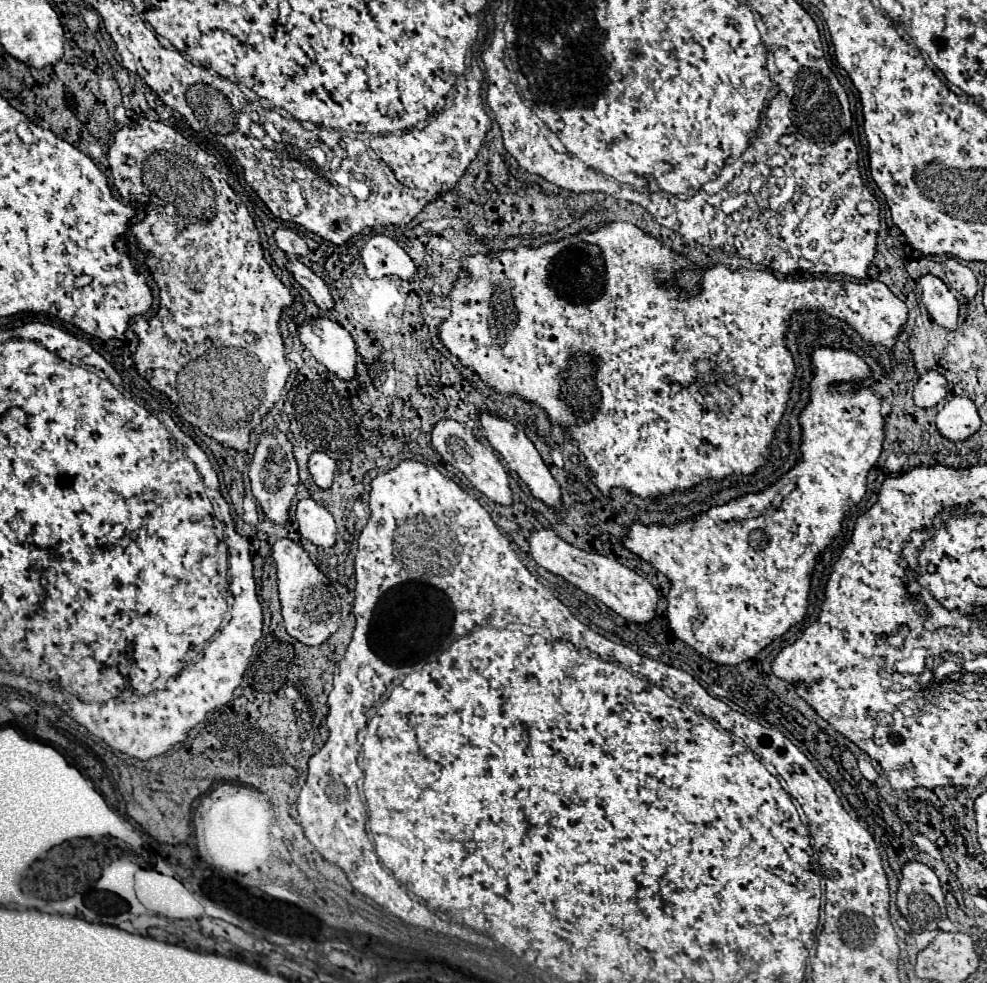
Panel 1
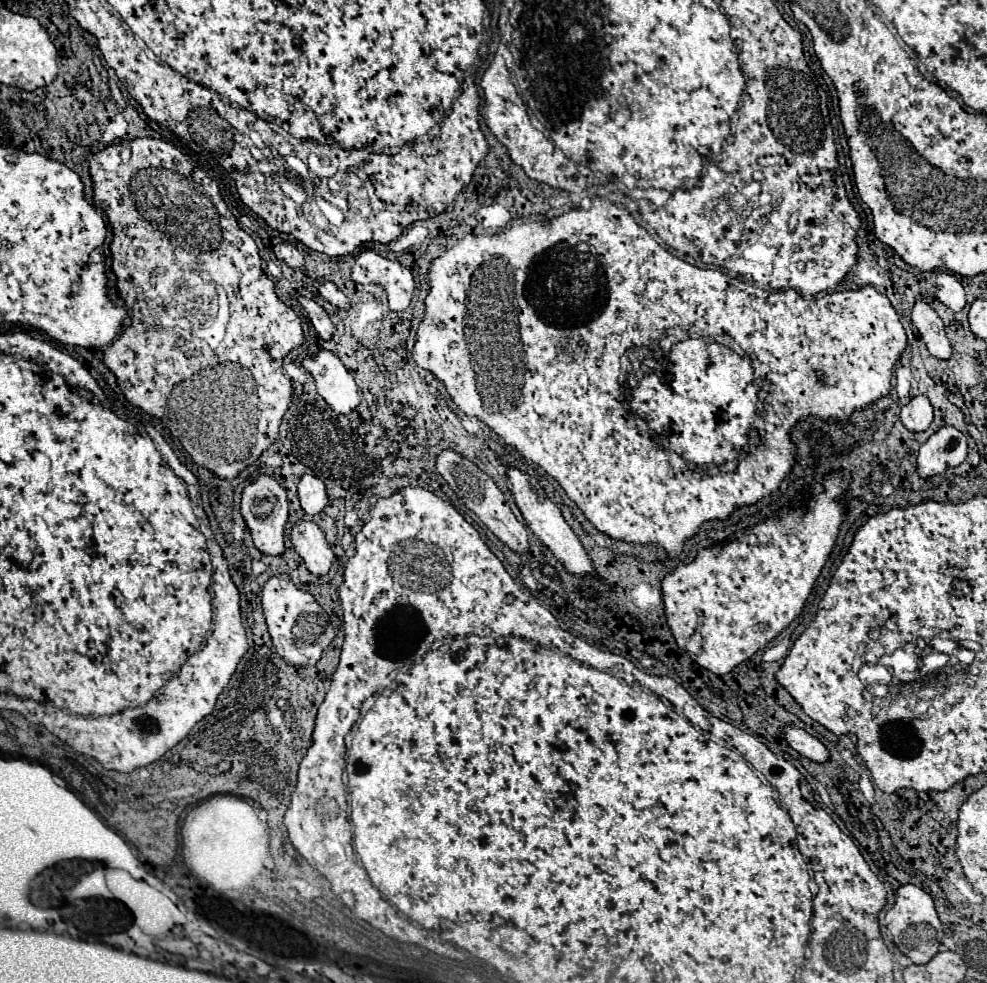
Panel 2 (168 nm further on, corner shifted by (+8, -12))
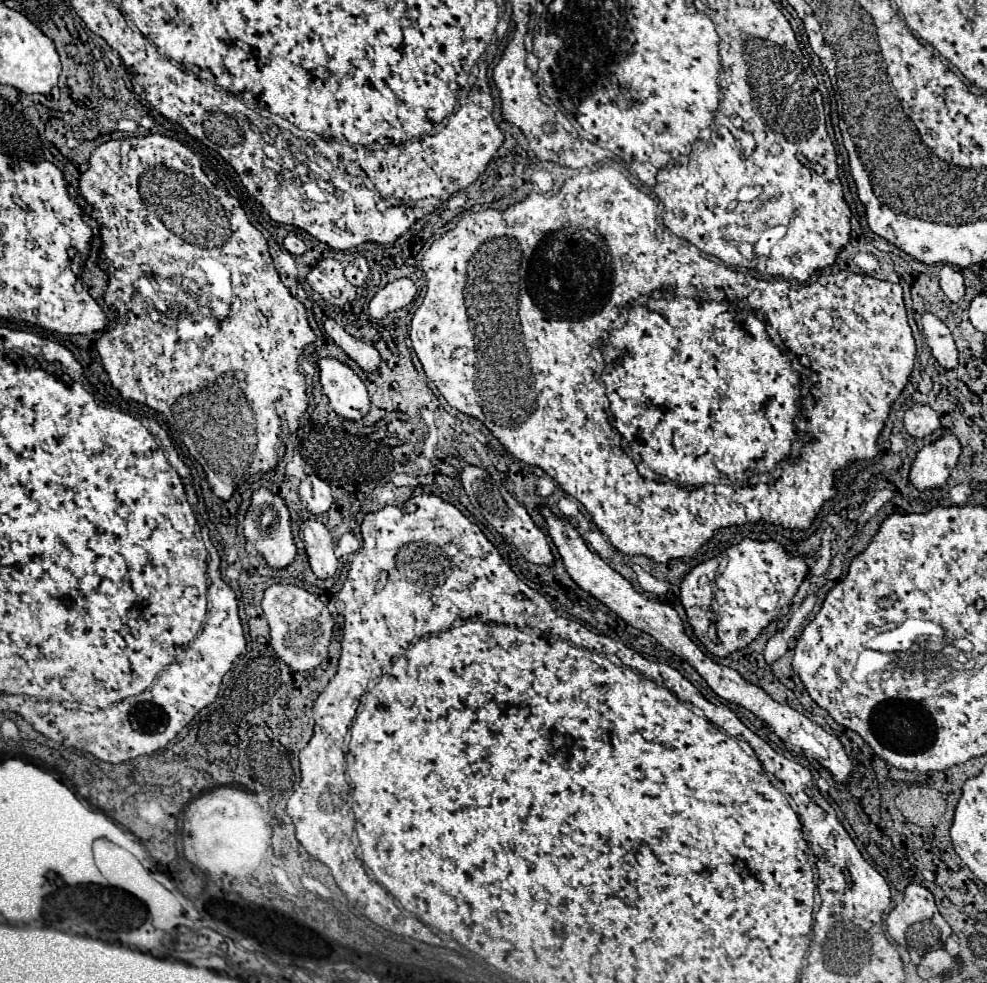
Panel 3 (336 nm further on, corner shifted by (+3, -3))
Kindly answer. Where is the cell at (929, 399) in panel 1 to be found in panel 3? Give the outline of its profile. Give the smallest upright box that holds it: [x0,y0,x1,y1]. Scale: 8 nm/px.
[903,405,941,439]

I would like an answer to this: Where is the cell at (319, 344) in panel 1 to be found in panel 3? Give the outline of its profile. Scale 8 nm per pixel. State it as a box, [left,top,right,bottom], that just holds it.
[319,359,369,421]

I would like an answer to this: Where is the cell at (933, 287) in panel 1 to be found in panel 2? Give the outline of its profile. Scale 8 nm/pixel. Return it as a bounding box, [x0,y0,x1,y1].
[912,300,952,360]

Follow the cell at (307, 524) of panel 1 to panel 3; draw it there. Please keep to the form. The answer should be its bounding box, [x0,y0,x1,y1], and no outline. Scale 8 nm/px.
[301,521,337,579]

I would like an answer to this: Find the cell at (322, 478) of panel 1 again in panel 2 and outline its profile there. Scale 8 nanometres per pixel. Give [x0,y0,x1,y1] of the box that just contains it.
[298,474,328,514]

